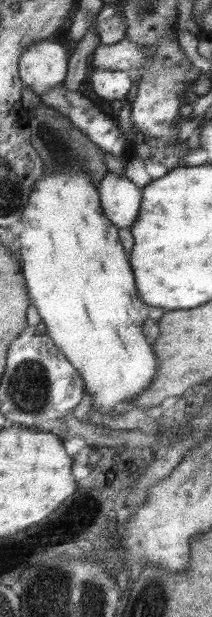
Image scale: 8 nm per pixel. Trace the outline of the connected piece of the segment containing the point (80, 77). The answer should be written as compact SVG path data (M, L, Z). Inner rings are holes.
M94 17L92 24L88 34L77 43L75 50L70 54L68 78L64 83L68 91L78 91L80 84L88 76L88 70L92 68L91 59L93 52L98 45L102 44L95 25L98 24L98 17Z

